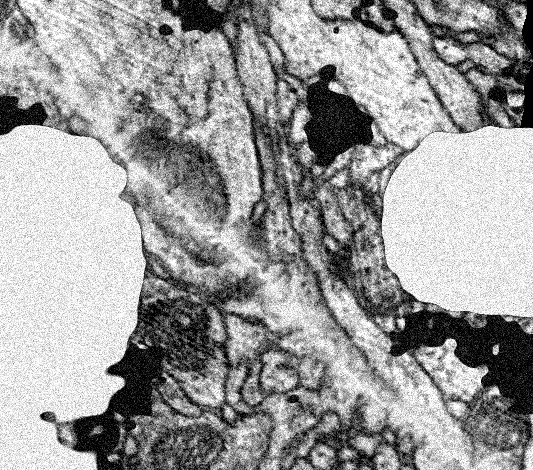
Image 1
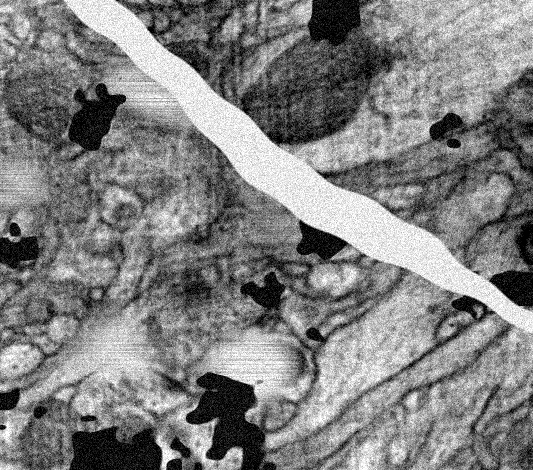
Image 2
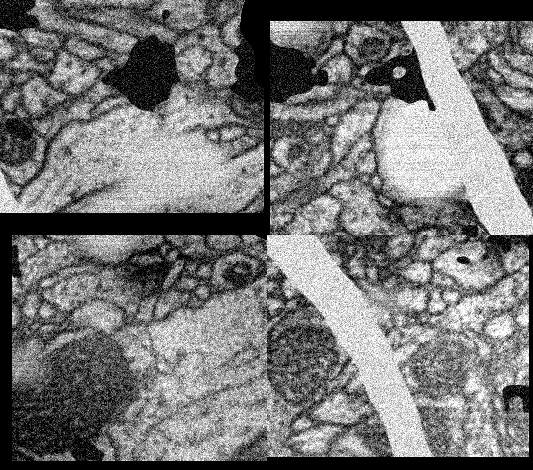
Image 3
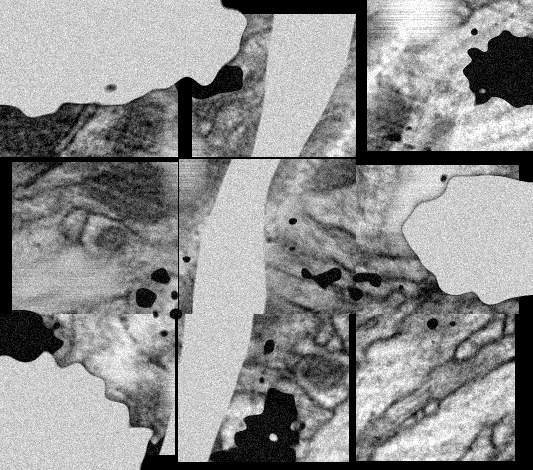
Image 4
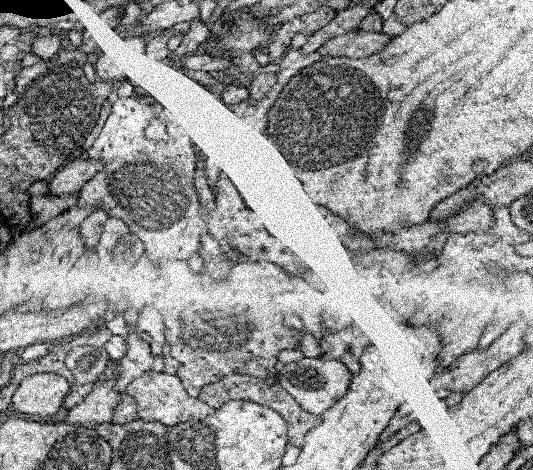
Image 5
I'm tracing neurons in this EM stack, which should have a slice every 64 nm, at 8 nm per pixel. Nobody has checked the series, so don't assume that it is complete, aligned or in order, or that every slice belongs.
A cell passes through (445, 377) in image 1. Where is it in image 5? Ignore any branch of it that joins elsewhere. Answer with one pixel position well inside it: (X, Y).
(126, 411)

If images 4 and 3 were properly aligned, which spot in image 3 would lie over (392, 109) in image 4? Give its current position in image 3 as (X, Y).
(122, 381)

